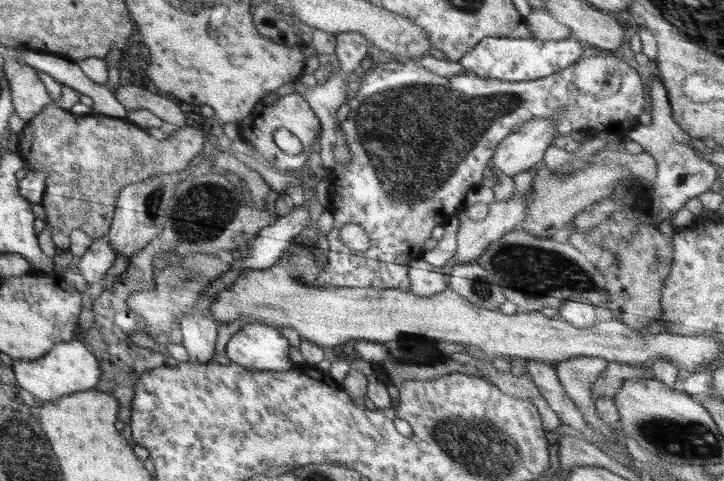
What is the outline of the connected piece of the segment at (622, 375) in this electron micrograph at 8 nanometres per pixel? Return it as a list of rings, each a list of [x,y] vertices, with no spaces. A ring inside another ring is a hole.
[[[612,362],[606,366],[606,371],[593,383],[592,401],[600,396],[614,398],[621,392],[626,380],[638,380],[638,378],[653,379],[653,373],[649,366],[634,366],[630,364]]]

